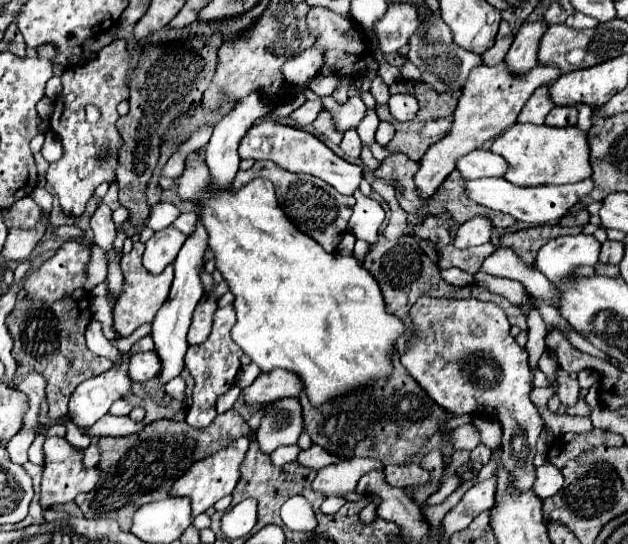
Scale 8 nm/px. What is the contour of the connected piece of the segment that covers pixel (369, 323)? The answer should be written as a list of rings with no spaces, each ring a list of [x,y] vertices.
[[[195,152],[189,154],[187,160],[189,166],[177,178],[177,194],[185,200],[195,198],[203,208],[201,218],[209,232],[209,248],[215,252],[217,270],[235,294],[233,306],[237,310],[237,322],[231,330],[231,338],[251,362],[263,372],[275,368],[295,372],[315,408],[389,378],[393,372],[393,350],[397,348],[397,340],[407,334],[407,326],[399,316],[387,312],[381,288],[363,264],[359,264],[355,256],[327,254],[313,238],[293,228],[291,220],[279,208],[269,180],[253,180],[239,192],[227,190],[211,194],[207,192],[207,166],[197,160]]]

